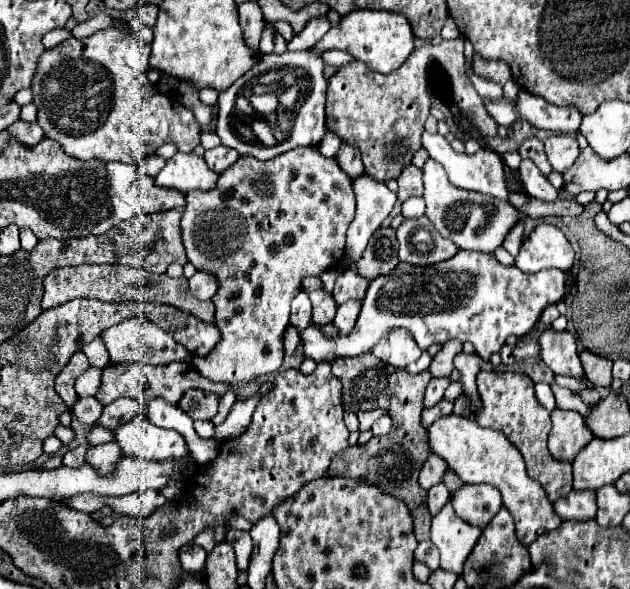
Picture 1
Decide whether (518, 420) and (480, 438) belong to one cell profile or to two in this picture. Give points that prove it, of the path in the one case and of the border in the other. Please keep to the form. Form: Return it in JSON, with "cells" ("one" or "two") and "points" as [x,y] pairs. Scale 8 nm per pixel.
{"cells":"two","points":[[474,418],[481,427],[498,429],[505,434],[505,437],[523,455],[529,477],[538,481],[547,495]]}

